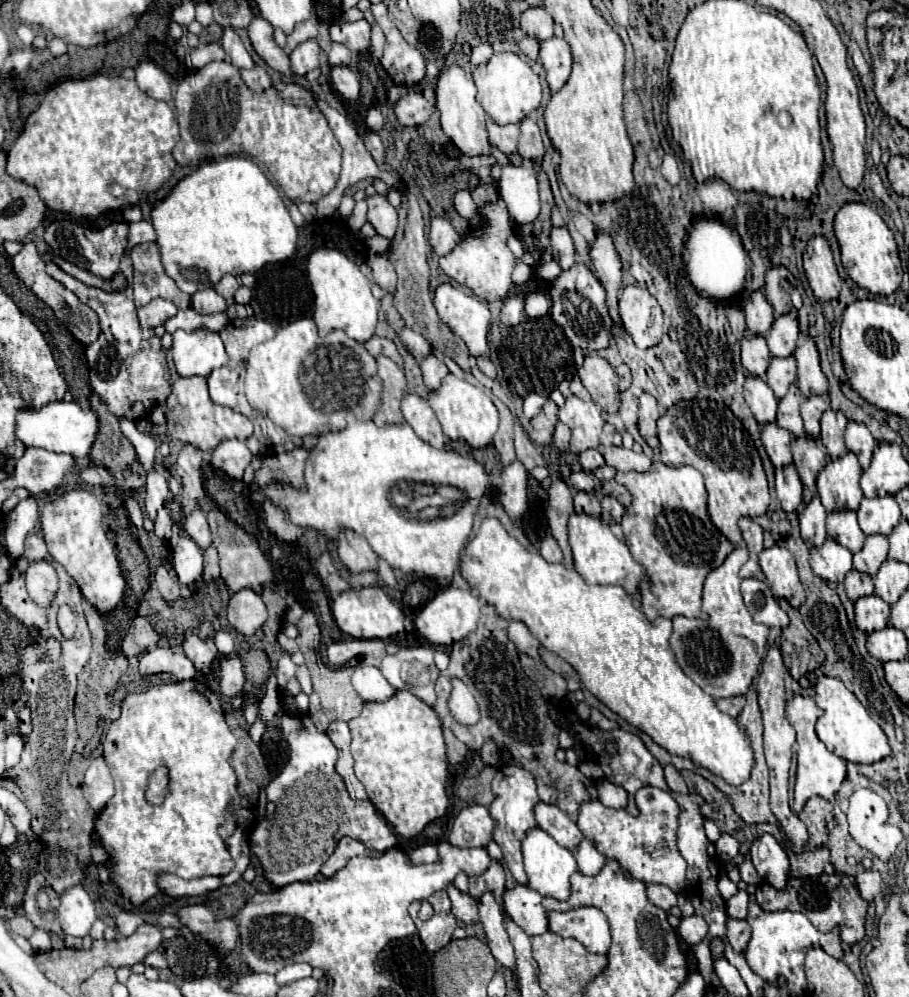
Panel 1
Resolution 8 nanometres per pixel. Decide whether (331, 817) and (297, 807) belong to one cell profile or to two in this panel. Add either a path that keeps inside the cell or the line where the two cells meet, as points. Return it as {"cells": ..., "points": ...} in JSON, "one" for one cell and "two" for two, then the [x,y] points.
{"cells":"one","points":[[309,808]]}

